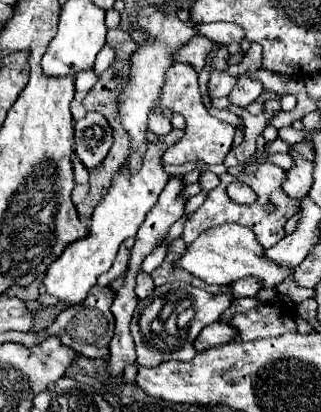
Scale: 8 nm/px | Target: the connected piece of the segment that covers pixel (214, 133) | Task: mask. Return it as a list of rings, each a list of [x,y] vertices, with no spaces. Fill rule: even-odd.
[[[173,64],[167,72],[165,72],[165,84],[159,96],[159,106],[161,108],[169,108],[173,112],[179,112],[185,116],[185,134],[183,138],[171,146],[163,158],[165,164],[185,164],[185,162],[205,162],[205,164],[223,164],[227,152],[231,150],[233,138],[237,134],[237,126],[227,124],[219,118],[213,118],[207,108],[201,102],[201,94],[199,94],[199,84],[197,84],[197,72],[189,66],[189,64]]]

